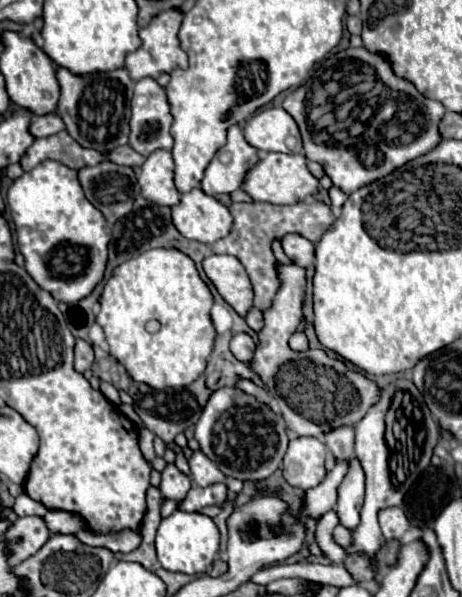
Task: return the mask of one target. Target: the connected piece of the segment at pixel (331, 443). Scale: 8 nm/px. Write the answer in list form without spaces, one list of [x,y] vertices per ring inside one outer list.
[[[344,425],[342,429],[332,429],[324,437],[326,447],[336,459],[352,459],[354,457],[354,427]]]

